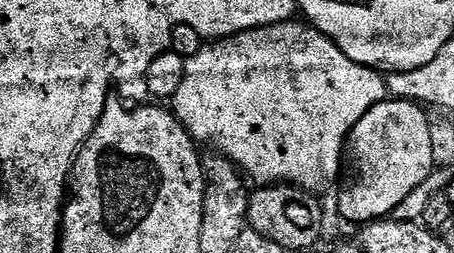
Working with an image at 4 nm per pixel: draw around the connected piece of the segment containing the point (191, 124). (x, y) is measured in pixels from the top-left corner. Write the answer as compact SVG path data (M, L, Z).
M298 19L265 25L259 29L249 29L243 33L234 33L231 37L214 39L203 45L206 45L203 49L198 49L194 54L186 57L184 79L180 82L180 87L176 87L176 95L172 98L174 116L190 132L195 142L207 141L210 147L227 157L233 165L237 165L251 182L252 180L258 181L254 183L259 186L293 183L299 187L311 187L310 185L326 185L334 180L337 182L344 169L344 150L347 148L350 132L356 127L361 117L376 103L374 85L366 81L368 70L360 63L352 63L352 59L348 59L348 55L344 55L344 51L340 51L340 47L332 39L325 37L313 25L303 23Z

